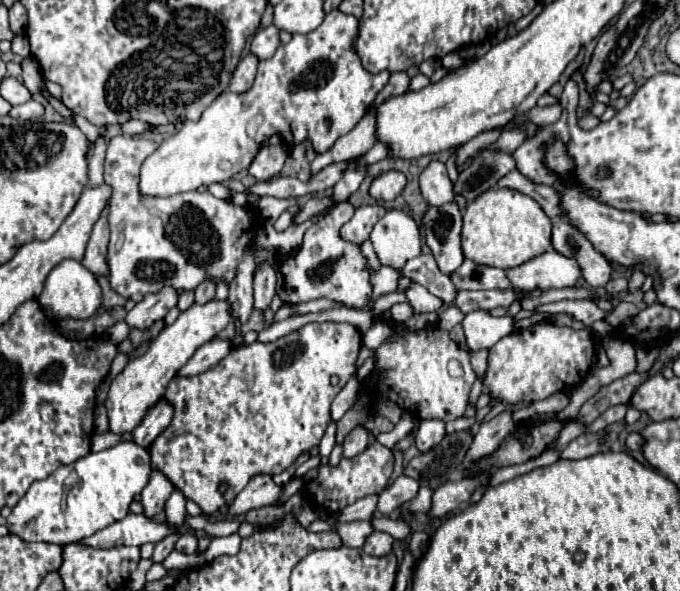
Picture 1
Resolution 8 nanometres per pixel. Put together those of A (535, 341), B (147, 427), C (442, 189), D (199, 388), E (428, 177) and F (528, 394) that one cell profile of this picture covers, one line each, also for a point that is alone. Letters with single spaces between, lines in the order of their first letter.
A F
B
C E
D

